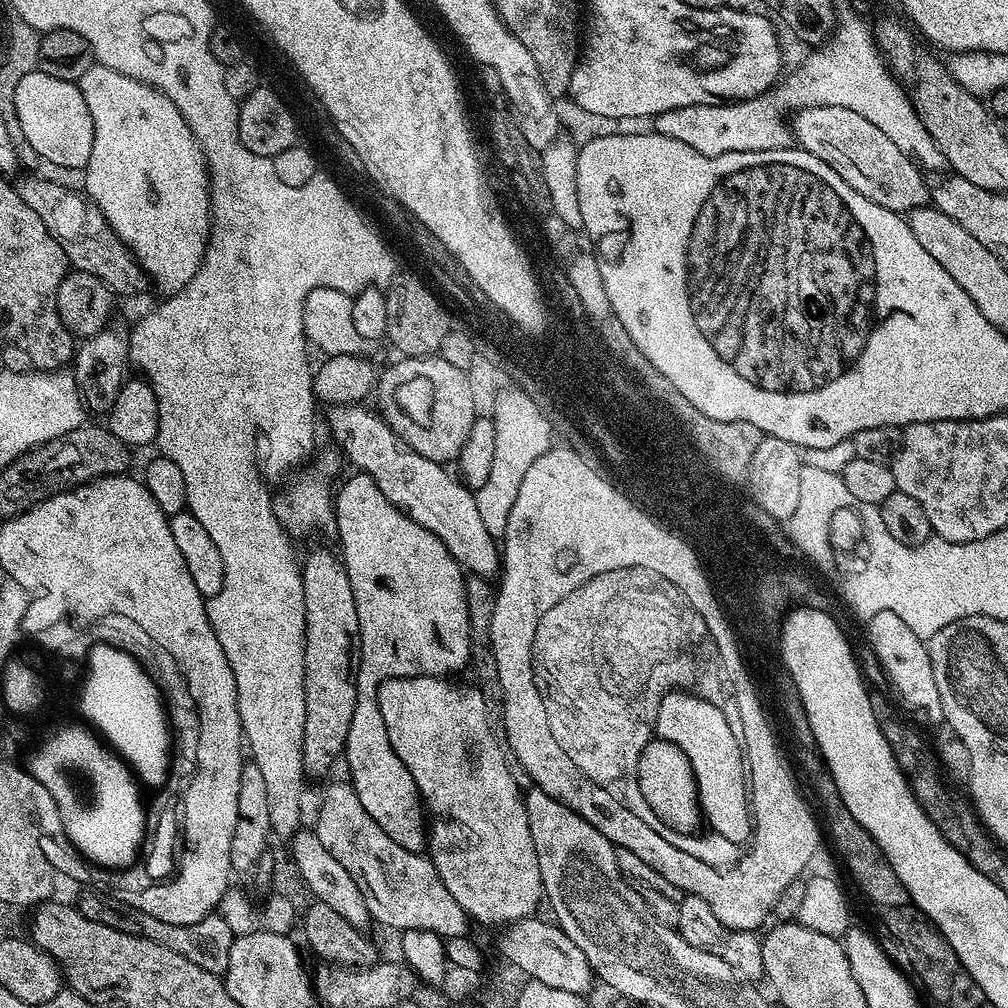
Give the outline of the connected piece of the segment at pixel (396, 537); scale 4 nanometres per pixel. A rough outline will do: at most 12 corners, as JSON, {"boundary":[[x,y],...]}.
{"boundary":[[357,471],[334,492],[360,669],[344,743],[366,814],[426,848],[384,680],[469,667],[466,573]]}

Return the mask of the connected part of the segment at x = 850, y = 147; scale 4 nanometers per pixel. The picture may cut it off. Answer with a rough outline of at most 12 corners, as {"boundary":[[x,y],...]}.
{"boundary":[[846,106],[791,117],[799,147],[862,198],[901,214],[929,203],[916,161]]}

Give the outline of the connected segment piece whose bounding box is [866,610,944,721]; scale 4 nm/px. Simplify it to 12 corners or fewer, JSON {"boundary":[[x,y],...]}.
{"boundary":[[890,610],[867,617],[868,644],[895,695],[939,721],[927,643]]}

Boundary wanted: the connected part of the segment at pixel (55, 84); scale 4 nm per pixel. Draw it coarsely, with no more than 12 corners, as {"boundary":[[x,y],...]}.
{"boundary":[[30,71],[22,134],[45,163],[87,167],[93,119],[75,81]]}

